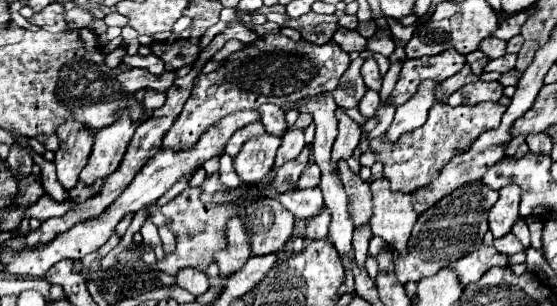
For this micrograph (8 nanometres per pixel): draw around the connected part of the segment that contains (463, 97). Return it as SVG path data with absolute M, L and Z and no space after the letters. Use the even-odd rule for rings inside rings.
M472 82L468 86L462 86L460 90L452 92L448 96L450 106L460 106L460 104L480 104L480 102L498 102L502 96L504 86L500 82Z

